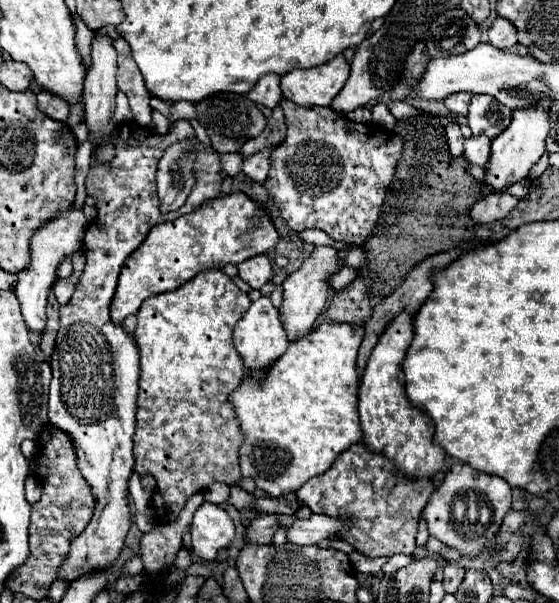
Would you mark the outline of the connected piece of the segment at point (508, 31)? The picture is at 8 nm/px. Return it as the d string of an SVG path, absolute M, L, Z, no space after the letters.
M497 18L489 28L489 44L499 50L509 50L517 44L517 30L509 20Z

